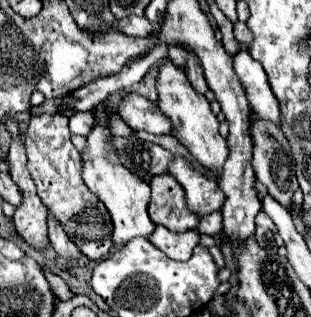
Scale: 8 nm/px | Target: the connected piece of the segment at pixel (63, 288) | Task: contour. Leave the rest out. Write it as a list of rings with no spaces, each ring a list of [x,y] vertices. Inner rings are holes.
[[[42,266],[41,268],[50,284],[52,291],[55,295],[57,295],[59,300],[67,301],[74,296],[74,294],[71,292],[70,288],[63,279],[59,278],[59,276],[51,274],[51,272],[47,270],[47,268],[43,268]]]

